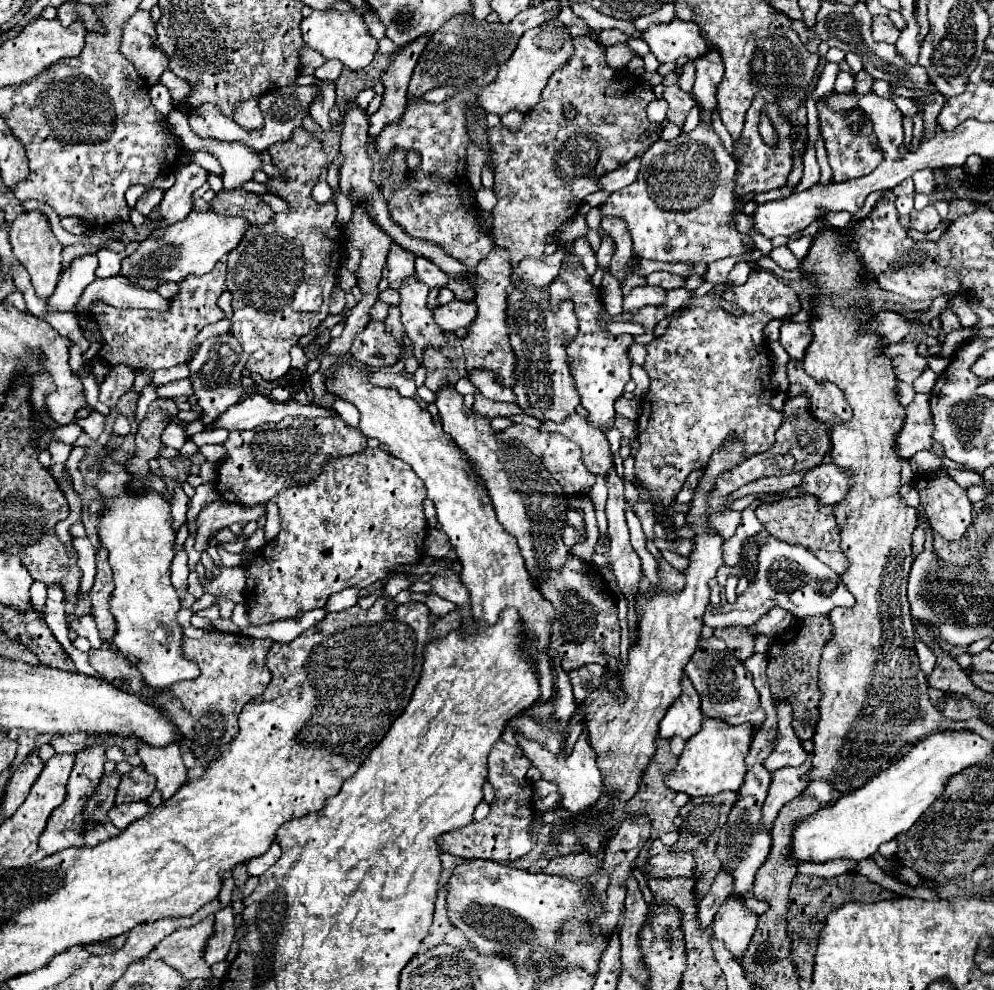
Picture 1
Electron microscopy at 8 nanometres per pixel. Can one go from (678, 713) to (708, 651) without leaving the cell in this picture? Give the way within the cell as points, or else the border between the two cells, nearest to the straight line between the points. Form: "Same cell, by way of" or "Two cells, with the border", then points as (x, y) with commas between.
Two cells, with the border (684, 675), (691, 679), (695, 690), (699, 693), (701, 710), (704, 717)

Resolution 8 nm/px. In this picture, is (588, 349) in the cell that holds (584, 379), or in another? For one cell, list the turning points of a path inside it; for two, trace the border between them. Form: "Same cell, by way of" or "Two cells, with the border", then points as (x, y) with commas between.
Same cell, by way of (592, 365)

